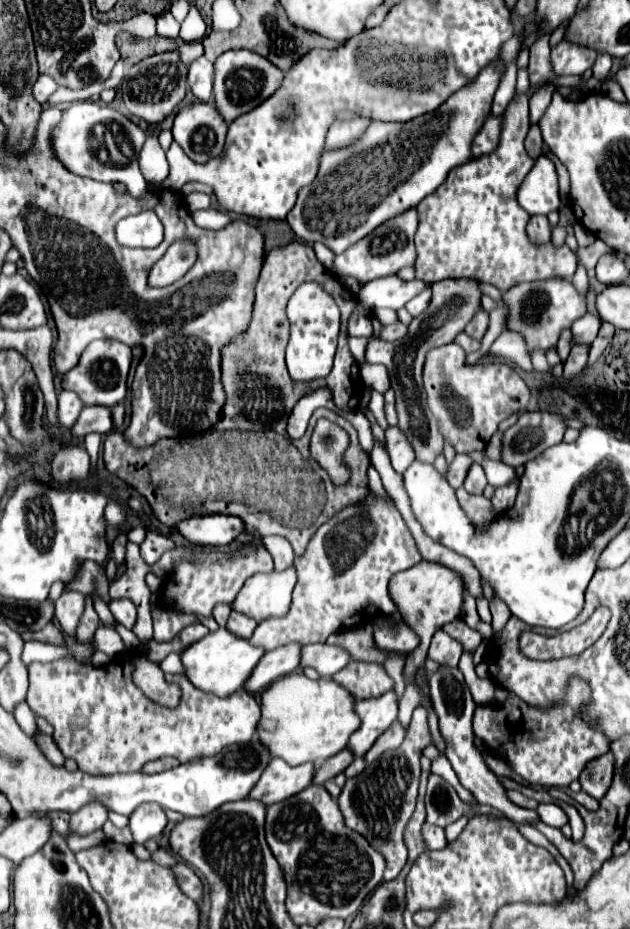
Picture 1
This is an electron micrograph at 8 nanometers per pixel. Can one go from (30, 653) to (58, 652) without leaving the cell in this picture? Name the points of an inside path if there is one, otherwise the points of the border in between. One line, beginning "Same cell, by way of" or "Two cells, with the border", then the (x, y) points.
Same cell, by way of (44, 653)

